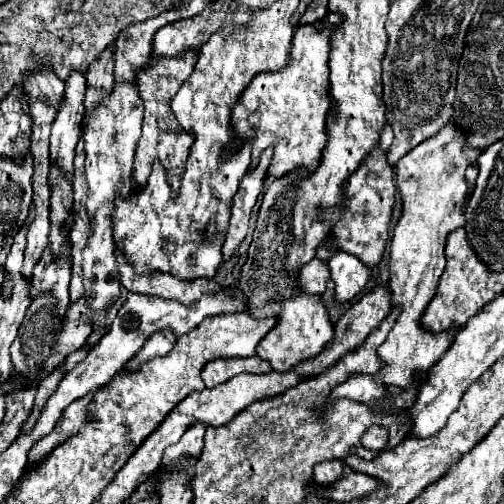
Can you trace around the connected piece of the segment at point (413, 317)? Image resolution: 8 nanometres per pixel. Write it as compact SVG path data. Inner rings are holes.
M449 122L445 124L433 138L415 146L405 158L401 158L395 166L397 172L397 188L403 200L401 218L393 230L391 238L391 256L389 256L389 290L391 290L391 306L401 306L401 314L395 320L387 340L379 346L379 358L385 366L373 376L357 376L349 374L345 382L331 390L327 402L333 404L341 398L349 398L361 402L371 408L371 400L375 410L385 414L399 414L409 410L417 400L419 380L415 374L427 372L439 358L449 350L455 334L461 326L455 326L451 332L429 332L421 326L421 314L425 306L429 306L435 290L437 278L445 270L445 238L449 232L457 230L465 224L465 204L469 202L469 184L465 182L465 168L477 166L477 158L481 150L467 146L465 132ZM387 386L399 386L403 392L391 394Z

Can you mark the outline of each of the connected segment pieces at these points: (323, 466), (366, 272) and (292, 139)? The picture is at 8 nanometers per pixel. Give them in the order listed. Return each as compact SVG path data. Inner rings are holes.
M331 460L331 462L321 462L315 466L315 474L313 474L313 482L319 488L325 488L333 482L337 482L343 476L343 462L339 460Z
M341 250L329 260L329 270L333 282L337 284L335 296L339 302L351 300L373 278L371 266L365 266L357 256L345 254Z
M329 12L323 18L323 26L303 24L295 28L289 64L279 72L261 72L245 88L239 102L233 108L233 126L237 134L253 138L253 158L267 146L275 146L275 154L269 166L269 176L279 178L293 170L297 164L305 164L311 172L319 166L321 152L327 146L327 112L331 108L329 98L329 52L331 34L335 26L343 22L341 14Z

